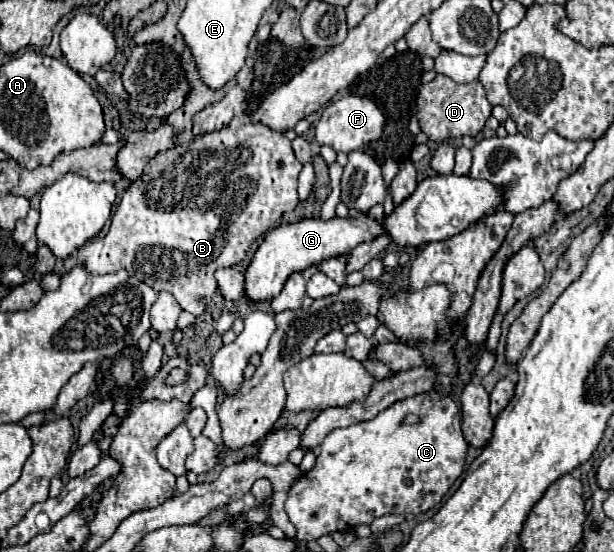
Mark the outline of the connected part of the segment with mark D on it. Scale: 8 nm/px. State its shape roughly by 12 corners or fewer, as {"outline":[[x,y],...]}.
{"outline":[[438,74],[416,100],[420,130],[442,144],[476,136],[492,104],[478,80]]}

